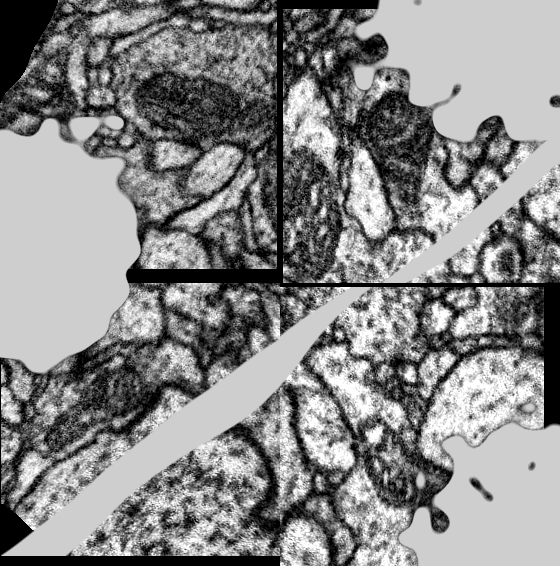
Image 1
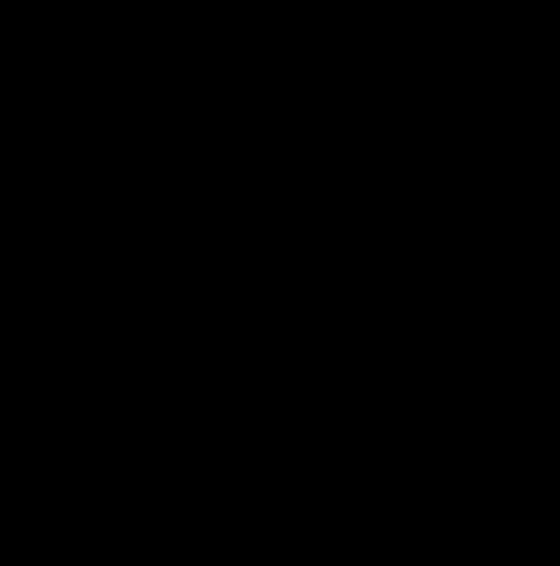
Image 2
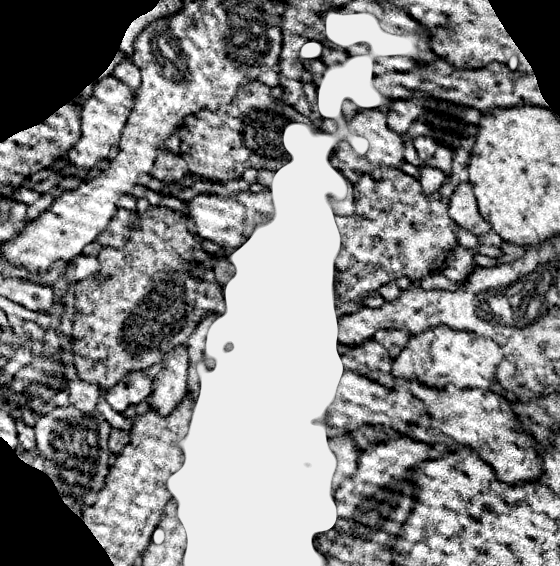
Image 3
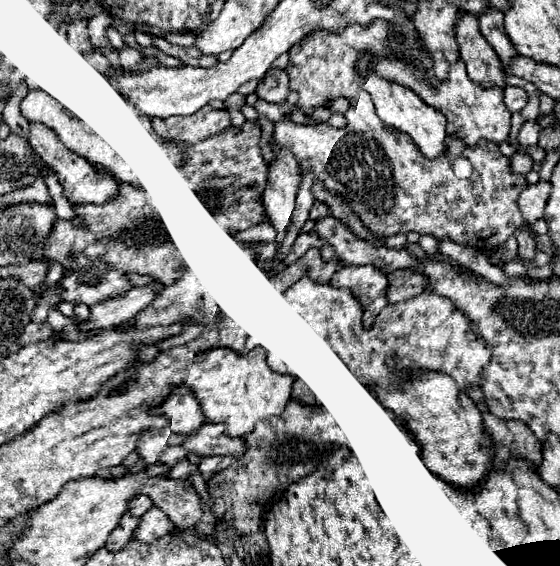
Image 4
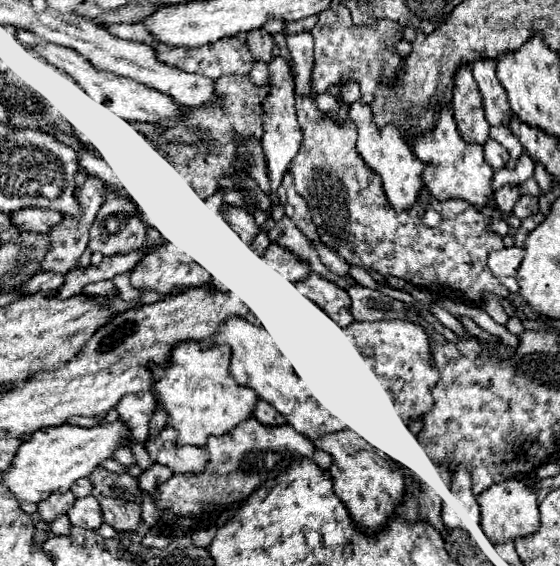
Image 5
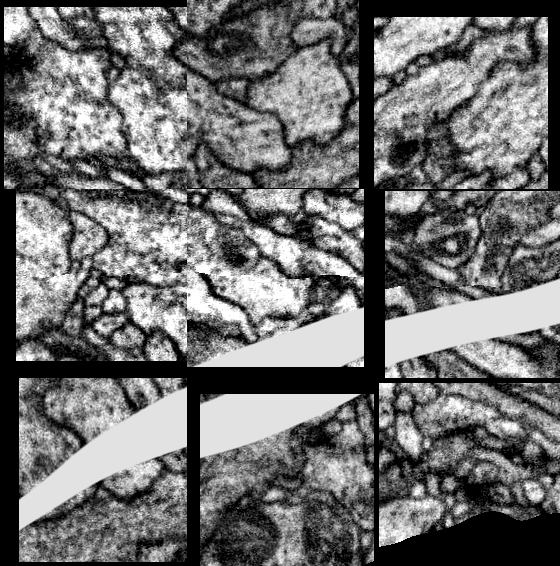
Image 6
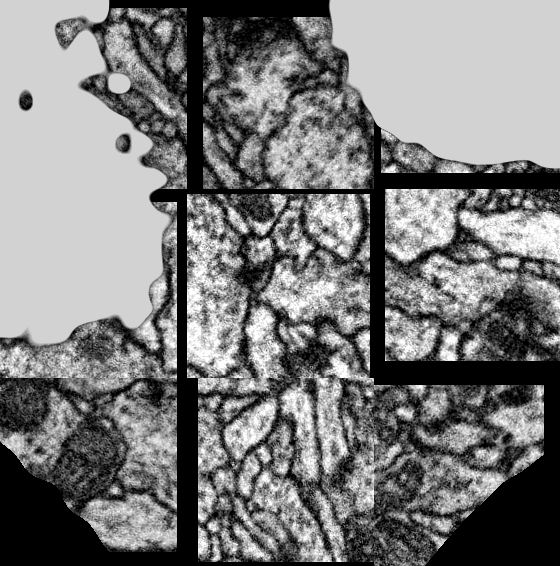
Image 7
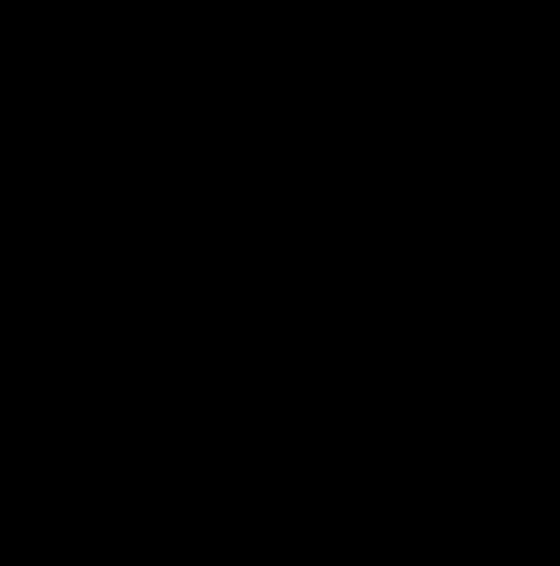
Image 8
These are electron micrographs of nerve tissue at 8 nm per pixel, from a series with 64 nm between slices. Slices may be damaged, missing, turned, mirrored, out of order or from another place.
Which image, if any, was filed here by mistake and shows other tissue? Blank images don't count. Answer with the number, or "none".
none

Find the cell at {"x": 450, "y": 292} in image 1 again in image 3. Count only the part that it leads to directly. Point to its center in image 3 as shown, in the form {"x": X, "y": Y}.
{"x": 427, "y": 146}

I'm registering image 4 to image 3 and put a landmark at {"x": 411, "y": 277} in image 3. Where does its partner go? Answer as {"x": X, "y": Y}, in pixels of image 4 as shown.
{"x": 452, "y": 239}

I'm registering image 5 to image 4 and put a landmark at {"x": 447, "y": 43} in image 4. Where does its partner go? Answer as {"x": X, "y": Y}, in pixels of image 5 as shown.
{"x": 439, "y": 81}

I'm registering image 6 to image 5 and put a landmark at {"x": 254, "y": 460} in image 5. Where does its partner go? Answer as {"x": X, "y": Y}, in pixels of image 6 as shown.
{"x": 251, "y": 43}

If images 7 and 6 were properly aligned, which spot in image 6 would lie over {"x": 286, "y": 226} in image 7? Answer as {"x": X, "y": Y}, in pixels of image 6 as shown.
{"x": 211, "y": 176}

